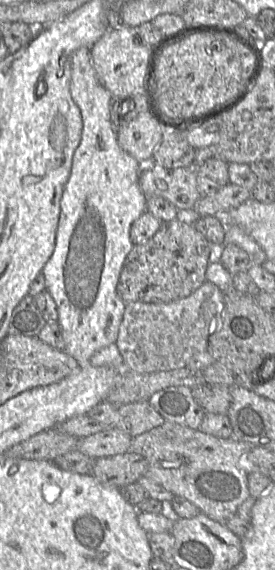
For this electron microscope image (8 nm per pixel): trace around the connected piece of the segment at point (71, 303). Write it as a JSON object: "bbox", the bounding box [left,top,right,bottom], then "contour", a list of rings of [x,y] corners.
{"bbox":[42,47,147,363],"contour":[[[81,47],[77,49],[71,55],[71,82],[70,82],[70,94],[73,101],[79,107],[82,117],[82,135],[81,140],[76,148],[69,179],[64,186],[63,193],[60,201],[60,217],[58,222],[58,228],[56,232],[56,243],[54,251],[46,262],[42,269],[42,273],[45,277],[45,289],[50,293],[54,299],[57,311],[58,311],[58,323],[61,328],[62,337],[65,343],[64,351],[72,356],[78,363],[89,363],[90,358],[104,347],[116,343],[119,334],[119,327],[122,322],[126,303],[119,297],[117,293],[117,284],[120,277],[120,273],[124,264],[124,261],[133,247],[133,243],[130,239],[130,227],[136,219],[138,219],[147,210],[147,198],[143,194],[139,186],[139,175],[142,170],[142,166],[135,158],[125,152],[118,144],[117,131],[114,130],[111,117],[110,117],[110,105],[113,100],[109,91],[100,83],[95,69],[91,61],[91,47]]]}

